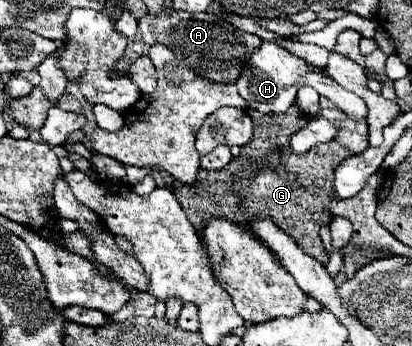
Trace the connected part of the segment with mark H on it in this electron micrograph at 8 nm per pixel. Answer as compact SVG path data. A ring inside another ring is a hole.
M262 42L260 50L256 54L252 54L252 58L250 58L248 66L244 68L240 80L236 82L238 94L248 102L250 108L258 110L260 114L284 114L294 104L298 88L302 88L306 84L312 86L318 94L328 96L350 118L364 118L368 112L362 98L358 98L356 94L352 94L346 88L342 88L340 84L336 84L330 76L316 72L316 70L310 70L306 60L290 54L288 50L284 50L276 42Z

